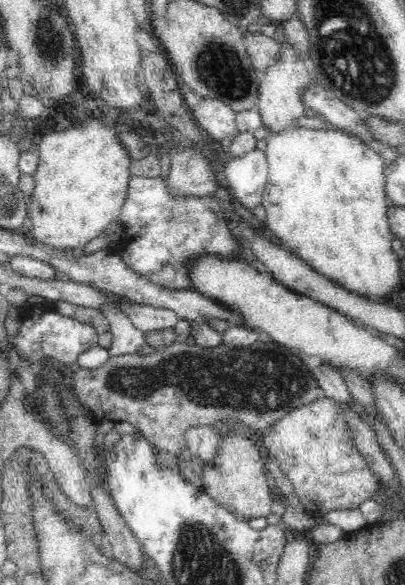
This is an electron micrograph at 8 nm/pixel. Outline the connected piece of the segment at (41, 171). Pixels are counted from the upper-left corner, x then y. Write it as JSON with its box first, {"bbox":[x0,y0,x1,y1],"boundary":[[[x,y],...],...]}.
{"bbox":[26,117,133,251],"boundary":[[[91,117],[81,127],[51,131],[35,140],[39,152],[38,166],[34,177],[33,194],[27,199],[28,225],[26,234],[36,242],[50,245],[54,249],[72,251],[83,248],[89,241],[105,234],[111,224],[120,220],[125,203],[130,177],[129,166],[133,159],[121,145],[118,133],[103,125],[99,119]]]}

